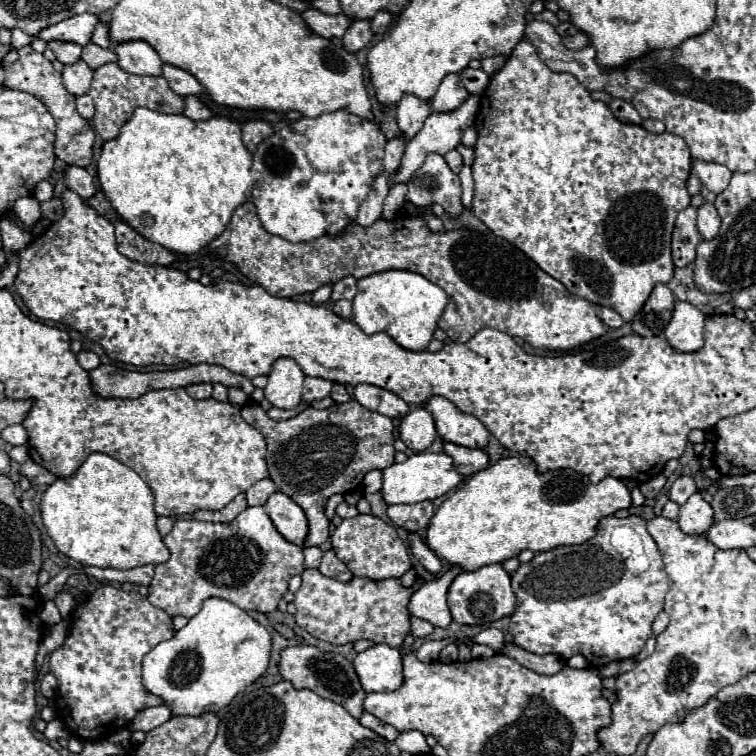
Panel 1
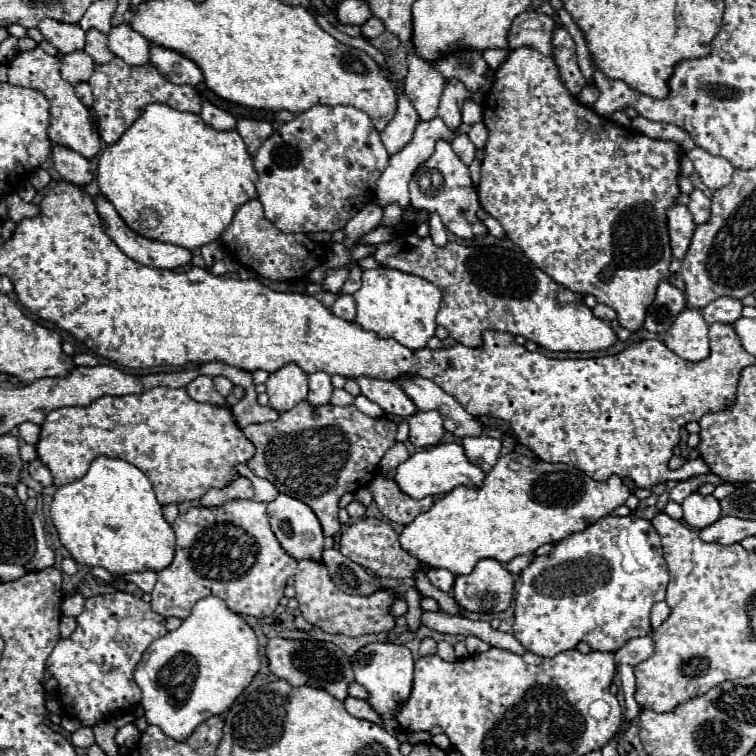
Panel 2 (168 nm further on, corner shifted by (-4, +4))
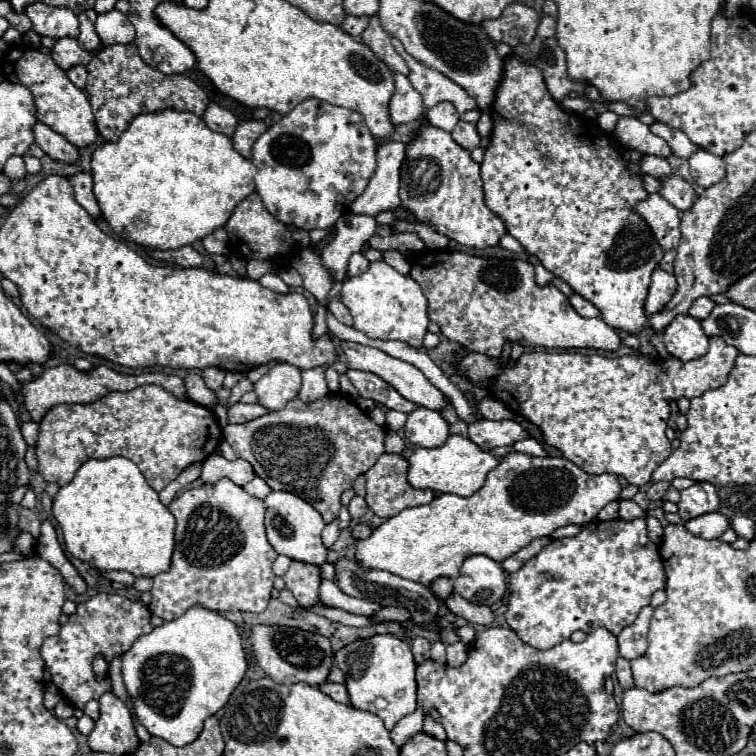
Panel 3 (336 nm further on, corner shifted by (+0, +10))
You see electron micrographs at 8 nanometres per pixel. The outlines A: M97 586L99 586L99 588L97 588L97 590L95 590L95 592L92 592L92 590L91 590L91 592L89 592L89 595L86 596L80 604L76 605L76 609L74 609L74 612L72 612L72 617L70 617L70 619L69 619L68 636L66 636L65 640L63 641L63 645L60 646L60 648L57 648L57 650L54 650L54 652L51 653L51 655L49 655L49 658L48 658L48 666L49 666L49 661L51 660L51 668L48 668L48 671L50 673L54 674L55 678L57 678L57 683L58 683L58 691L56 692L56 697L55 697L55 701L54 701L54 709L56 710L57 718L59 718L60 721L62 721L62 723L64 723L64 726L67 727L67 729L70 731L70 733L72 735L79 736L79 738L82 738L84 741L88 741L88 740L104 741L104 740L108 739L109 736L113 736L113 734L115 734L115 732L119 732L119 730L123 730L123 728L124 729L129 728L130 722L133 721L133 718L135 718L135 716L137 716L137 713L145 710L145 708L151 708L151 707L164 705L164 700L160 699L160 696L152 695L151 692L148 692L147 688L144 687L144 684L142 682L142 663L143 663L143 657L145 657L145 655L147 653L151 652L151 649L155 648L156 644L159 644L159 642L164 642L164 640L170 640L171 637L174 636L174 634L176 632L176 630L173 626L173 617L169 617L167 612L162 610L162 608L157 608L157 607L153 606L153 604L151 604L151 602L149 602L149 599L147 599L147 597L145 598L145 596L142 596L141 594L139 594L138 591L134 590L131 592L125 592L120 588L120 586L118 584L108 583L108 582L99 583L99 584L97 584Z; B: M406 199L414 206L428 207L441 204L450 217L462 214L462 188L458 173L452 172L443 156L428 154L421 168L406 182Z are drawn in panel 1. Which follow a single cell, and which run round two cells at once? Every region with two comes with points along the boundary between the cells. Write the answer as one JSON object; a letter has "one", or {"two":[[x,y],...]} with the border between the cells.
{"A":"one","B":"one"}

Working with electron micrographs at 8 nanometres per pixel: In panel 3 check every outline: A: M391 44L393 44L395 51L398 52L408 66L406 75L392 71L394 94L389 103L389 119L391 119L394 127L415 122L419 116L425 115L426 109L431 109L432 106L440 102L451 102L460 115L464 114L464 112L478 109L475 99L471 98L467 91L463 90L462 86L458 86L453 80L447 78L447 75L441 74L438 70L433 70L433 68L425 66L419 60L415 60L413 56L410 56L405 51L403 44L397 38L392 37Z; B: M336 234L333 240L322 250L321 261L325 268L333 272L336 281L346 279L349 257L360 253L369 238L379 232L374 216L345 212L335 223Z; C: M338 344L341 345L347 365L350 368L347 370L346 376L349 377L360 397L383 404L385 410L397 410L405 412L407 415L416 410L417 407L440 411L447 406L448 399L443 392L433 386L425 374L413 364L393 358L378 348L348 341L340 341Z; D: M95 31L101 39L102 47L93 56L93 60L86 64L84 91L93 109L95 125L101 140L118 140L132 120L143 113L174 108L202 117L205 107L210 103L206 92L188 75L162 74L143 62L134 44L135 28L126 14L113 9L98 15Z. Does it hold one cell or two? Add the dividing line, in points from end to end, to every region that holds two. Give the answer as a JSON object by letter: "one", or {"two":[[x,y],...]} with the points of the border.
{"A":{"two":[[406,74],[408,82],[421,96],[422,104],[426,108]]},"B":"one","C":{"two":[[350,369],[362,369],[376,373],[417,406]]},"D":{"two":[[133,43],[112,43],[102,47]]}}

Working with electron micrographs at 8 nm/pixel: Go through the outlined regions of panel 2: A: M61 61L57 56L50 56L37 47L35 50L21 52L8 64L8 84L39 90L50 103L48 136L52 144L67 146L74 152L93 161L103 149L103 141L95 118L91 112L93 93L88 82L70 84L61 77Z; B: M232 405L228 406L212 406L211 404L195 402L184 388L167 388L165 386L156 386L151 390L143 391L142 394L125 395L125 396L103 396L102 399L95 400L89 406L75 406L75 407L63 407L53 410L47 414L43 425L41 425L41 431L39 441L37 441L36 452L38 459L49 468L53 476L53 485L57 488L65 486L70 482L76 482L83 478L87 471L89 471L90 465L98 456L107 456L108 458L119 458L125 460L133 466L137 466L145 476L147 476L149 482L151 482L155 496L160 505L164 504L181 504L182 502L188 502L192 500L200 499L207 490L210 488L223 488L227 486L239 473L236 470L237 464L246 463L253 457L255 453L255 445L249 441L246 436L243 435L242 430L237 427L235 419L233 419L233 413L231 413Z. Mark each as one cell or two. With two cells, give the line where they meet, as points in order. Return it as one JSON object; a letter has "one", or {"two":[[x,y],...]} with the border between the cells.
{"A":{"two":[[74,85],[74,93],[90,110]]},"B":"one"}

